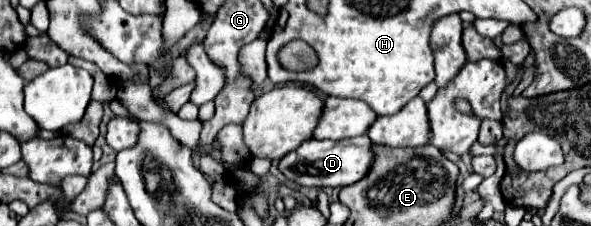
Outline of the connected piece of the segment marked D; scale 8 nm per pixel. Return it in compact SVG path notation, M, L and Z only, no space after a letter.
M352 137L352 139L342 139L342 141L330 141L330 139L312 139L302 143L296 151L288 153L282 161L280 161L280 171L294 183L300 185L308 185L308 187L344 187L350 185L358 179L362 179L362 175L366 175L366 171L370 171L370 165L374 165L374 151L372 151L374 143L370 141L370 137Z

